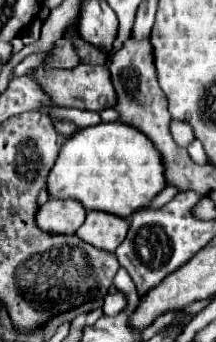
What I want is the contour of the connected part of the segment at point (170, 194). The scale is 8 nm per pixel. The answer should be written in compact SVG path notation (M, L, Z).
M171 185L165 187L150 203L150 207L152 208L160 208L162 205L165 205L169 201L171 201L175 195L178 193L178 190Z

